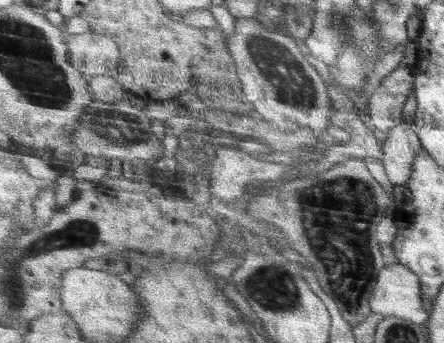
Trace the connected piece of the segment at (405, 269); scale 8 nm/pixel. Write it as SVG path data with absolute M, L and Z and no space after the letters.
M404 263L388 265L381 272L371 298L373 312L384 316L410 319L418 324L428 323L428 314L422 298L422 277Z

